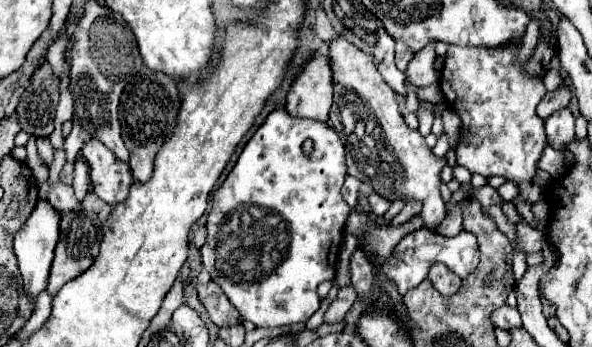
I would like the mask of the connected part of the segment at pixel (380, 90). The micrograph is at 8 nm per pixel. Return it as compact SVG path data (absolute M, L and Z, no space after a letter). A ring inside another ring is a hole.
M340 36L328 42L328 54L334 80L330 122L344 142L348 174L354 174L358 180L370 180L372 188L386 200L420 202L424 208L416 216L422 218L424 228L436 230L446 216L446 204L440 196L440 170L446 160L434 156L424 136L406 126L396 92L384 82L370 54Z

